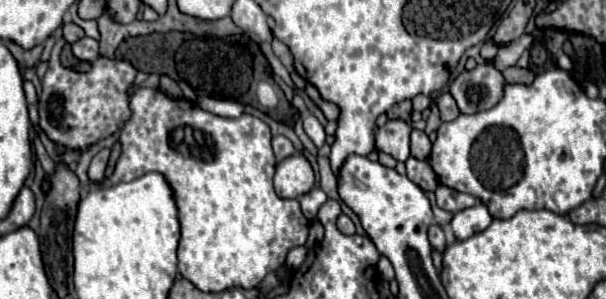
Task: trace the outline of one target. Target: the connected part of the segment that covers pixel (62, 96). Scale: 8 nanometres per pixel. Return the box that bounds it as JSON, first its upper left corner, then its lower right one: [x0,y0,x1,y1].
[38,40,136,150]

